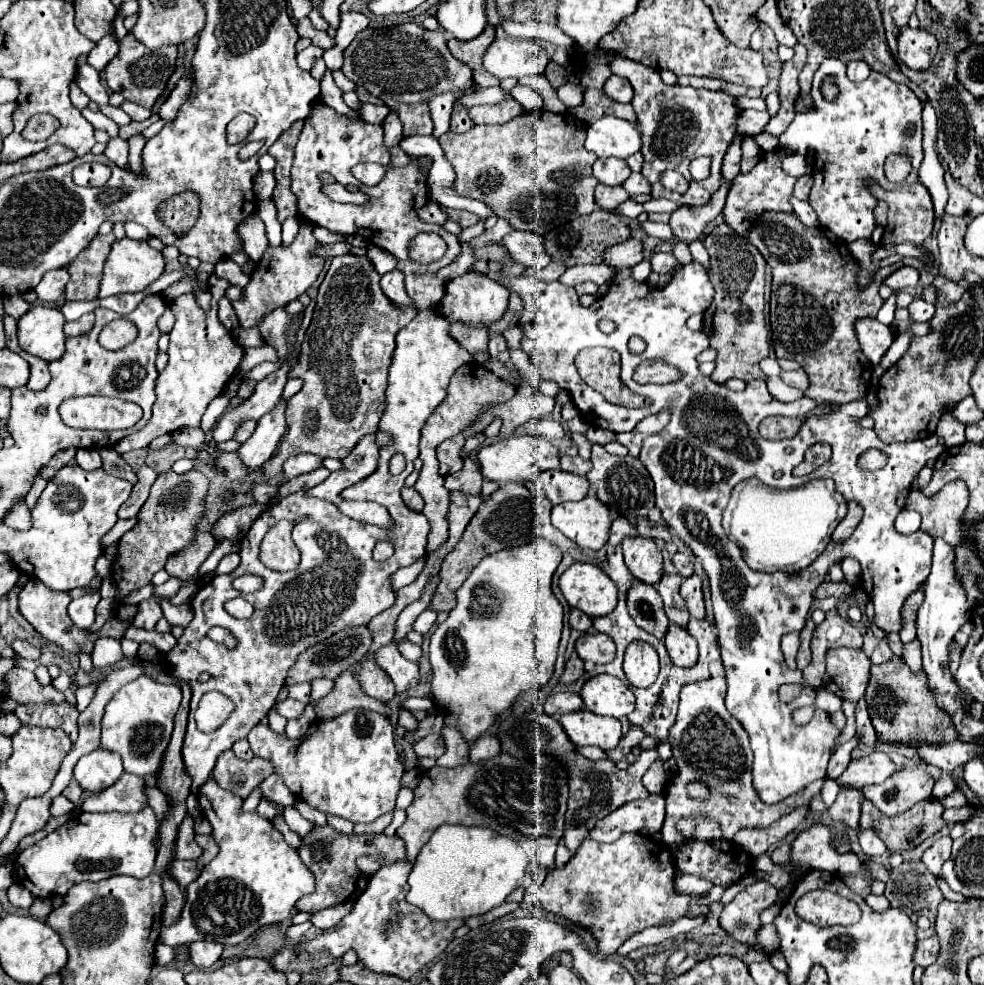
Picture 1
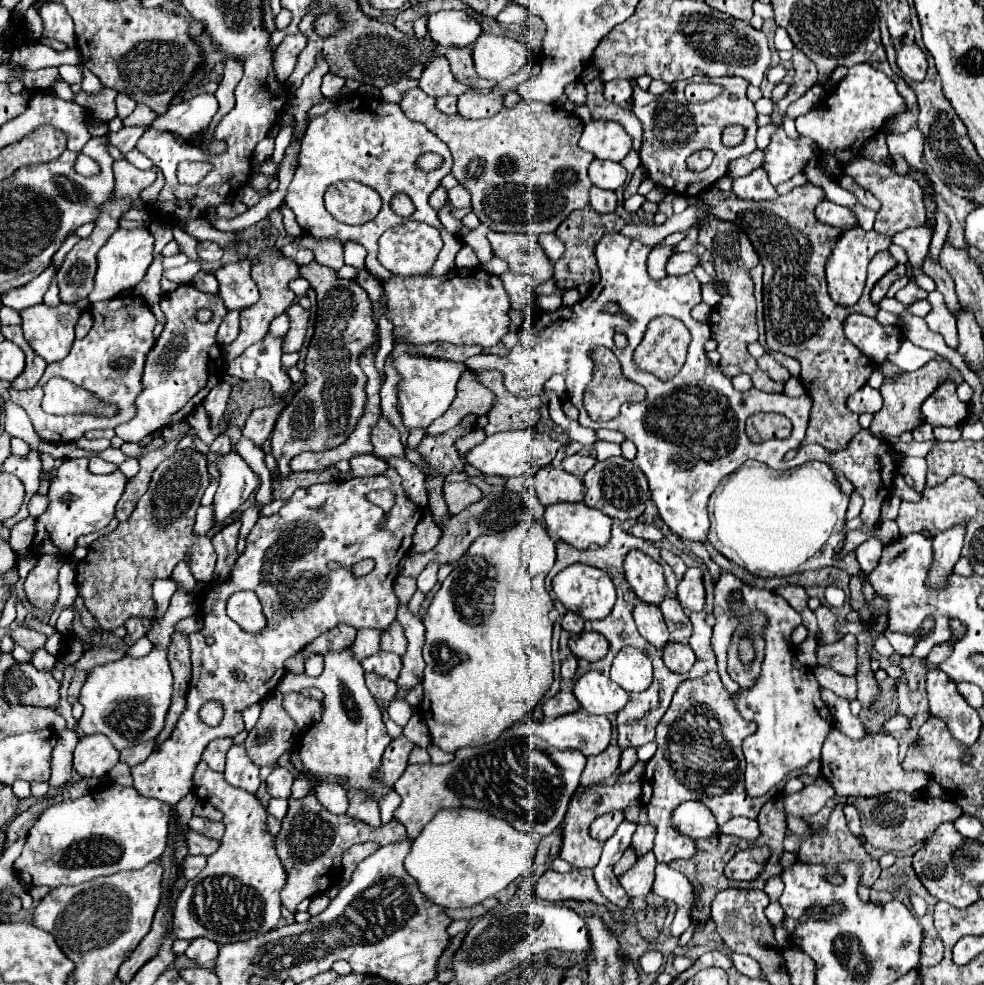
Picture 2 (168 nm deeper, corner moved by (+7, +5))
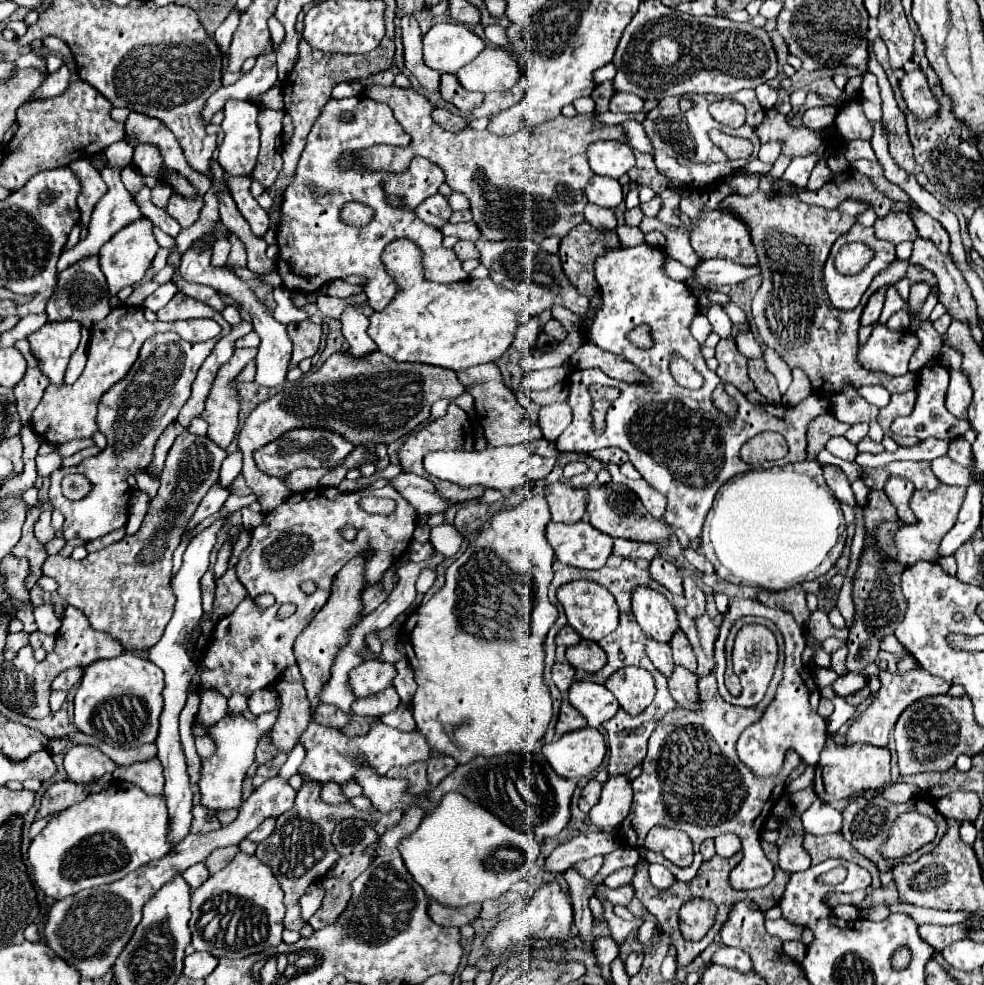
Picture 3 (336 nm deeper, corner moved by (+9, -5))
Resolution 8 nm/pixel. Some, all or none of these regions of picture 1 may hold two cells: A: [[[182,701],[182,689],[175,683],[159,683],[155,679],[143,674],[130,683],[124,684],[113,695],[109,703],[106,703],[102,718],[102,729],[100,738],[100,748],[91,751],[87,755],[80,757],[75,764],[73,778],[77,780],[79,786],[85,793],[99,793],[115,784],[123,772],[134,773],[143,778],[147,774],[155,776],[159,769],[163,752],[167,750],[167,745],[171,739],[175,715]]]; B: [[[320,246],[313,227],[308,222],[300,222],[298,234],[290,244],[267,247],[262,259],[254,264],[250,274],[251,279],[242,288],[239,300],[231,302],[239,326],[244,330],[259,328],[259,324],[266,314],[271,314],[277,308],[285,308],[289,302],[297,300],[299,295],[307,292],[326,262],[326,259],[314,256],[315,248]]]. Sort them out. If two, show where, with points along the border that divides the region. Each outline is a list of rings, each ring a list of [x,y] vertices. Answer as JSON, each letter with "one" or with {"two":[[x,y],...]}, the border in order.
{"A":{"two":[[100,748],[115,750],[121,757],[124,771]]},"B":"one"}

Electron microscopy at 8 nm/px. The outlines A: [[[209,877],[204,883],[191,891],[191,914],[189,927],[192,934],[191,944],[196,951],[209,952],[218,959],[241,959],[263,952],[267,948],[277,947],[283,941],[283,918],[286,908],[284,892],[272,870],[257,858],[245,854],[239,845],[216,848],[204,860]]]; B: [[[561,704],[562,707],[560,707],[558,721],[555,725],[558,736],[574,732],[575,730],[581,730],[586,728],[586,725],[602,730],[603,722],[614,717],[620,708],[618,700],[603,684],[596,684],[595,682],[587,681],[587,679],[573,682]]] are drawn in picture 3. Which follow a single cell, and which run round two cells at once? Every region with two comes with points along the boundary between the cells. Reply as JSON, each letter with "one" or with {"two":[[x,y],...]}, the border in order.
{"A":{"two":[[239,850],[223,868],[209,875]]},"B":{"two":[[565,696],[569,703],[585,719],[587,724]]}}

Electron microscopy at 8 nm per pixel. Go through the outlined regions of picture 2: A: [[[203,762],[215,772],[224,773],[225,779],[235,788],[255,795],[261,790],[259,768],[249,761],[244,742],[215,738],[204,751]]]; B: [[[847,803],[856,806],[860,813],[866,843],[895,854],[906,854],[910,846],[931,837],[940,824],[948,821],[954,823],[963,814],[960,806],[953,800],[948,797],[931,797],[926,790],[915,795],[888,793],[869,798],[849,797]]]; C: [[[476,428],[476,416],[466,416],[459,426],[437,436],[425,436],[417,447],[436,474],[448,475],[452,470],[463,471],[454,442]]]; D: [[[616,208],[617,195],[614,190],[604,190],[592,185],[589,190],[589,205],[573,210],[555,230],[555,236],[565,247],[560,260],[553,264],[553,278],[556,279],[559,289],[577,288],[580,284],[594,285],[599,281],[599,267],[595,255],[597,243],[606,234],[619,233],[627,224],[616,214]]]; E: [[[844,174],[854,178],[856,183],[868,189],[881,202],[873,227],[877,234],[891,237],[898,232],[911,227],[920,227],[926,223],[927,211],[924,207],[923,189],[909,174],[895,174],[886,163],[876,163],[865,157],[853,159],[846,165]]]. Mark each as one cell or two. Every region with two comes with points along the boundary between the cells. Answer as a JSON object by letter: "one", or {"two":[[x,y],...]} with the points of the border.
{"A":{"two":[[232,742],[226,753],[223,772]]},"B":"one","C":"one","D":{"two":[[589,205],[600,213],[614,212]]},"E":"one"}

